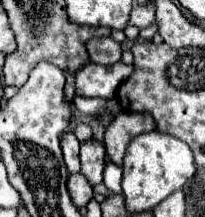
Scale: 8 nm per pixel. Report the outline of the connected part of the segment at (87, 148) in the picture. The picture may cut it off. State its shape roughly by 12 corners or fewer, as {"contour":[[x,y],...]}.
{"contour":[[98,141],[80,147],[82,175],[92,185],[102,183],[106,163]]}

